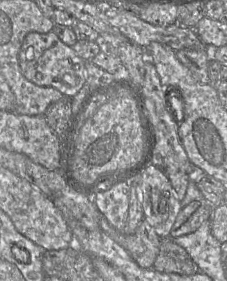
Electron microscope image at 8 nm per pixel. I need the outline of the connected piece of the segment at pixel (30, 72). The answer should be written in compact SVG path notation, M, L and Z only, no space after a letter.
M53 31L26 35L19 51L19 66L27 80L38 86L53 87L68 98L73 98L86 85L85 61Z

